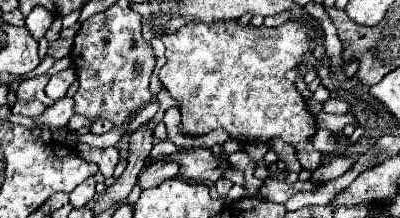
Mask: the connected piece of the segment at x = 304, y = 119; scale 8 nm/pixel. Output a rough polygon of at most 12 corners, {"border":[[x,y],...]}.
{"border":[[183,26],[159,80],[187,136],[323,156],[289,68],[313,26]]}

